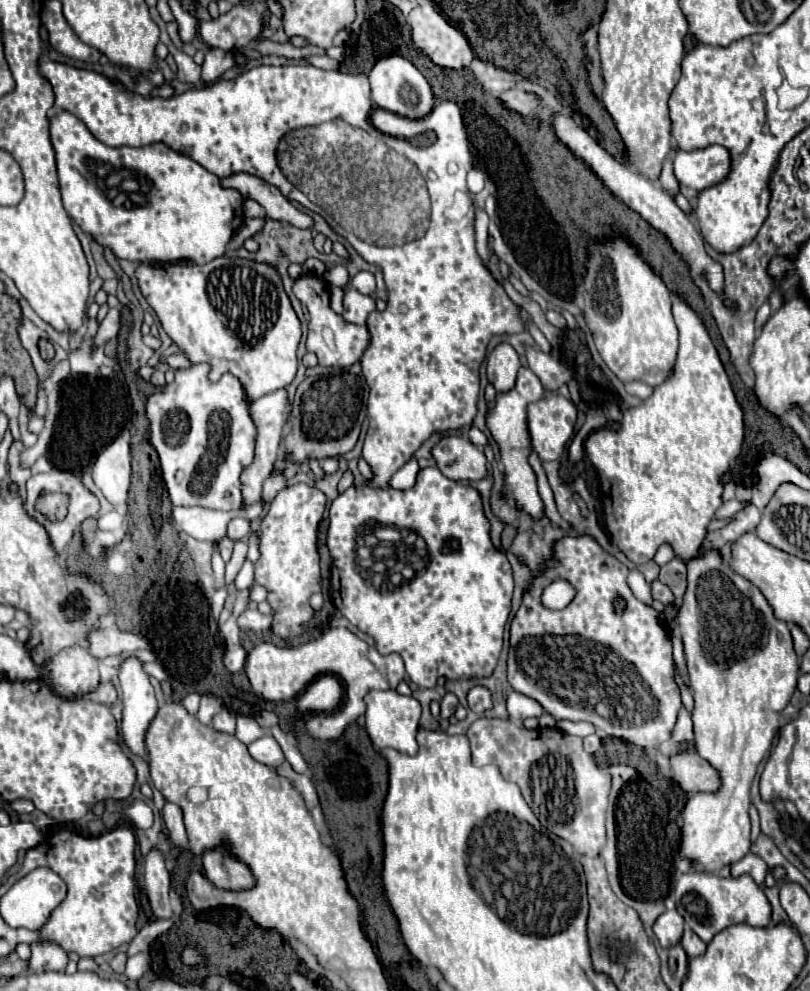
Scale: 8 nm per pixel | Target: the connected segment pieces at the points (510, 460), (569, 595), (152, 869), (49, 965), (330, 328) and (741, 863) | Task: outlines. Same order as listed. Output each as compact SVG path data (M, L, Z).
M521 367L515 387L509 389L507 393L503 393L501 399L495 399L495 405L491 409L487 409L487 413L485 413L487 429L491 431L495 443L499 445L501 463L505 467L501 495L505 499L511 499L517 509L525 511L533 519L541 519L545 515L545 505L543 505L543 499L537 489L537 475L529 465L529 455L531 455L533 447L531 447L529 427L527 427L527 405L541 399L543 393L545 391L543 391L543 385L537 379L537 375L533 375L533 371L529 371L527 367Z
M557 579L545 587L541 603L549 609L565 609L573 601L573 595L577 595L577 591L573 591L573 585L565 583L565 579Z
M157 849L145 857L145 885L153 915L157 919L169 919L173 915L173 909L169 905L169 871L165 867L163 855Z
M35 941L31 943L31 959L29 971L43 973L43 971L65 971L67 967L67 951L53 941Z
M315 275L295 279L293 293L309 311L309 331L307 331L305 345L307 345L307 351L317 355L319 365L323 365L323 367L351 367L353 363L357 363L371 341L367 327L353 325L331 309L329 289L325 287L321 293L315 293Z
M747 853L739 861L731 863L731 877L739 877L739 875L747 873L747 875L753 877L753 881L757 885L763 885L763 879L765 879L767 871L769 871L767 863L759 855L755 855L755 853Z

